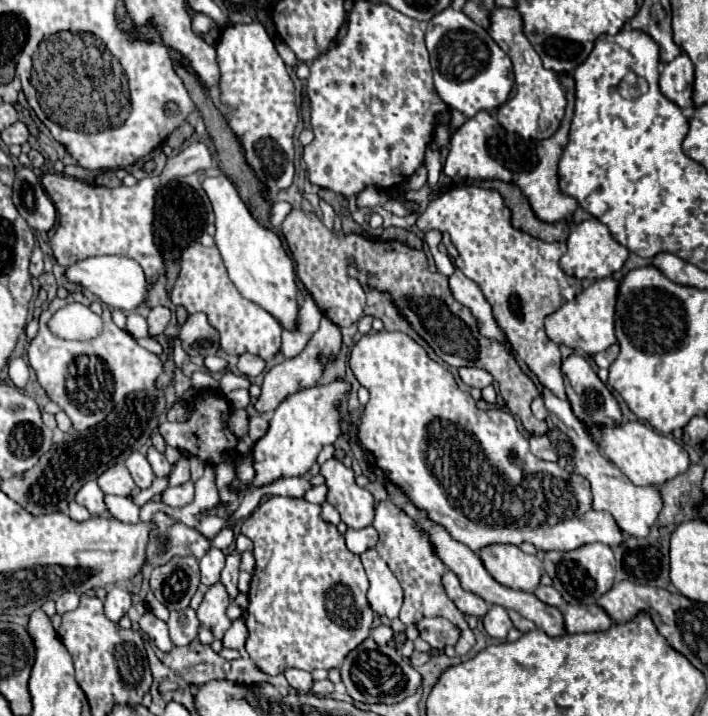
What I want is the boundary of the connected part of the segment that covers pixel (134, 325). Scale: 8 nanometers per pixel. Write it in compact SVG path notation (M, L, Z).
M137 312L129 314L129 316L127 316L127 332L129 332L131 336L135 336L135 338L145 338L145 336L149 336L149 334L147 334L145 318L139 316Z

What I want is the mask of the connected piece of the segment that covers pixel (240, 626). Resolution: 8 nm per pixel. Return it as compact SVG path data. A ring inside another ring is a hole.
M237 618L231 622L231 626L227 628L225 636L223 636L223 646L225 648L233 648L233 650L243 650L247 642L247 626L245 626L245 618Z

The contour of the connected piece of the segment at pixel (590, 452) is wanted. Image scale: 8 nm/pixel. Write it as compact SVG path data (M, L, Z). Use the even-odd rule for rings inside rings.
M543 388L541 398L545 402L545 408L549 410L549 418L553 420L553 424L561 432L565 432L569 436L569 440L571 440L575 472L591 482L591 494L593 494L593 504L591 506L593 506L593 510L609 512L615 518L615 522L617 522L617 526L619 526L619 530L623 534L635 536L635 538L645 538L649 534L649 528L653 526L659 510L661 510L661 496L659 496L657 488L635 486L613 462L609 462L601 454L599 446L585 434L581 422L577 422L577 418L573 418L569 402L557 398L549 388Z

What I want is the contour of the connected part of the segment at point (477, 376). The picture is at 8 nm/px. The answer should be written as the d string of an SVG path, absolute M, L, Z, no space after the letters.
M459 368L459 376L469 388L483 390L485 386L493 384L493 376L487 370L481 370L481 368Z

